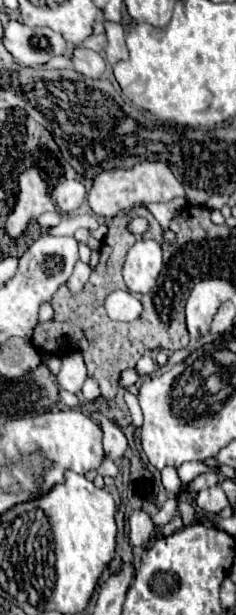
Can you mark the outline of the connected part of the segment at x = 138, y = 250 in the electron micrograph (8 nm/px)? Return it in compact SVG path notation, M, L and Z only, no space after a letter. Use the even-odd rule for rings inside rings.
M144 240L130 248L124 264L124 282L130 292L146 294L154 288L162 270L162 248L154 240Z

